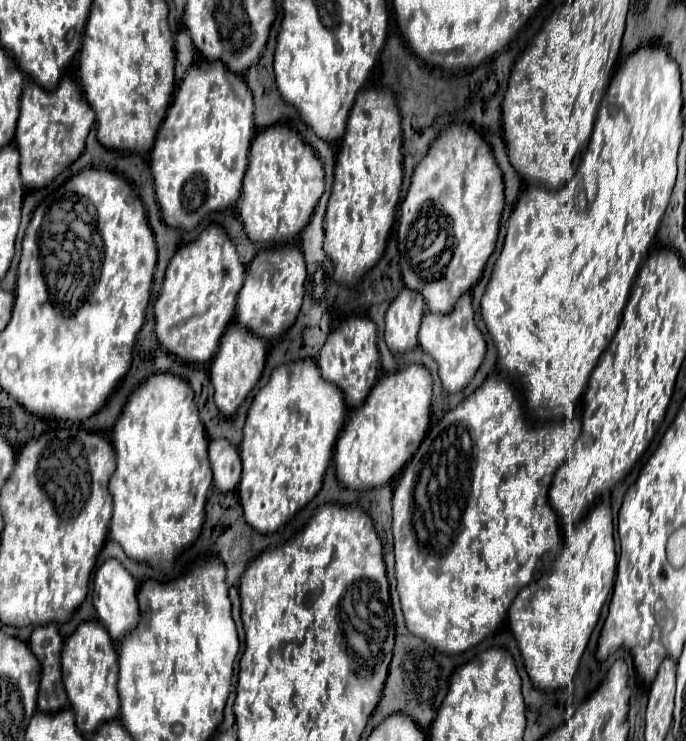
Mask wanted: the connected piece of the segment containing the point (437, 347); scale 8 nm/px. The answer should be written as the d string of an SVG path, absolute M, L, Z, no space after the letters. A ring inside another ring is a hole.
M464 294L458 300L458 304L454 306L454 310L446 316L430 314L430 312L426 314L426 320L422 320L420 346L438 364L438 376L440 376L446 392L454 394L454 392L460 392L466 388L466 384L474 378L474 374L480 368L484 354L486 354L486 340L474 322L470 294Z

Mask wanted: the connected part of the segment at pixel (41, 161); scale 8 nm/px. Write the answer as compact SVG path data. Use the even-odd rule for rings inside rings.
M62 78L56 90L42 90L28 82L20 100L20 118L16 128L16 148L20 152L20 176L28 190L48 186L64 168L68 168L82 152L84 142L94 124L94 110L82 98L72 78Z

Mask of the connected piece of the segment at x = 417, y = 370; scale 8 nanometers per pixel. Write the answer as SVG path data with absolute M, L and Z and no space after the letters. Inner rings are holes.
M412 364L406 370L384 376L370 392L370 400L350 412L338 438L334 464L336 478L350 490L372 490L390 484L410 462L430 424L432 376L424 366Z

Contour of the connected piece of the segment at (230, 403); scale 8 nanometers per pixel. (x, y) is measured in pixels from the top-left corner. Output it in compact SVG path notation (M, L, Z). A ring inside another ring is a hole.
M234 324L226 330L226 334L220 340L218 356L214 356L214 360L210 364L214 402L224 416L234 416L238 412L240 404L246 400L250 390L260 380L260 374L264 370L264 360L266 360L264 340L258 340L258 336L254 336L252 332L246 332L246 328L242 328L240 324Z

